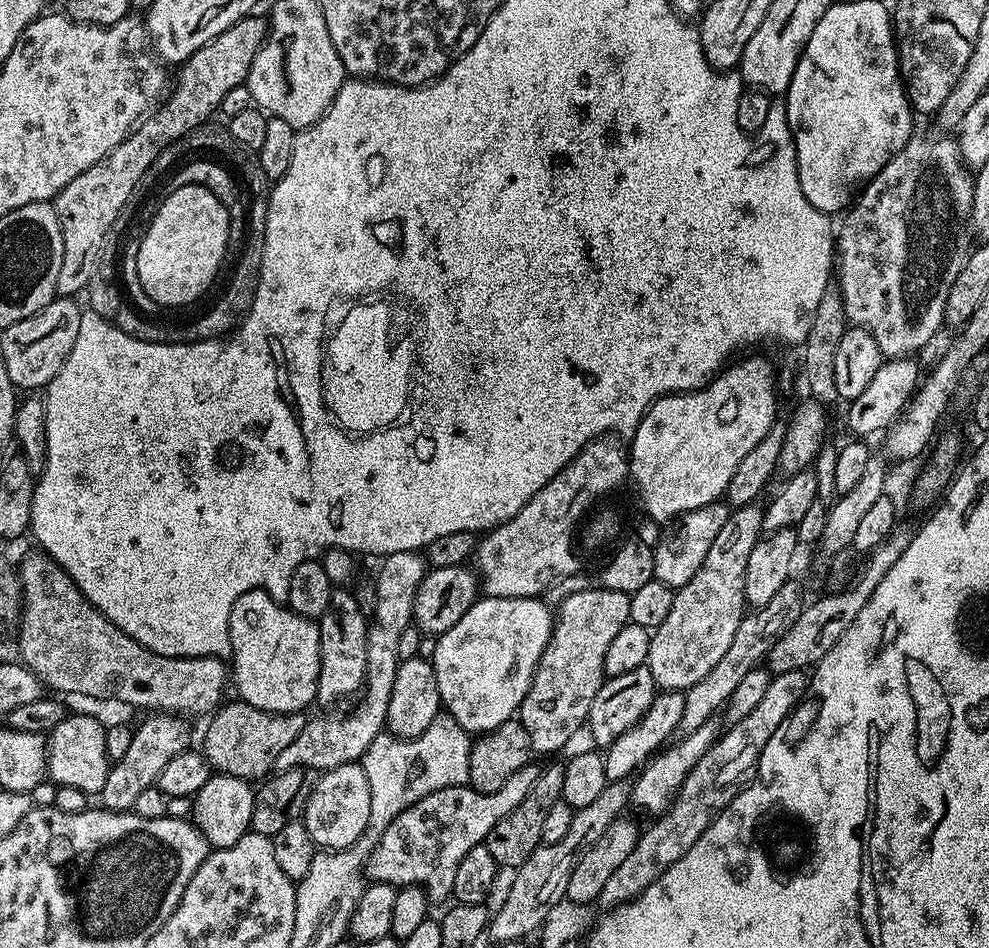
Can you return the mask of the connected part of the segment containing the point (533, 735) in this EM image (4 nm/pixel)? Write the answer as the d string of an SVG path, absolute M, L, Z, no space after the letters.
M597 586L597 588L584 588L581 592L572 592L560 604L560 609L556 612L556 620L554 616L554 623L550 628L550 635L548 637L548 645L544 648L544 653L540 656L540 663L536 665L536 672L532 675L532 687L529 688L524 700L518 709L518 724L524 729L525 734L528 735L528 743L531 751L536 752L556 752L580 727L585 727L588 719L588 711L594 702L594 696L598 694L598 690L604 684L606 679L604 675L604 659L606 658L606 649L609 648L610 642L614 642L614 636L618 634L618 630L622 630L625 624L629 623L628 615L630 614L630 602L628 601L629 593L624 590L617 590L616 588L605 588Z

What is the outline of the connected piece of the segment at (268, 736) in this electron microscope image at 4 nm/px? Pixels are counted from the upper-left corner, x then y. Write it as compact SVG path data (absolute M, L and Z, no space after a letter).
M243 702L223 703L211 713L212 721L204 732L202 754L217 773L260 782L276 768L276 759L304 729L305 717L300 714L284 715L260 712Z

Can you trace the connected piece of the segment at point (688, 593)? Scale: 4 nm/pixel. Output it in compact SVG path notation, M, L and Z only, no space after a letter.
M756 502L741 504L733 511L736 513L728 516L698 574L675 589L674 606L670 606L666 622L651 633L646 667L661 689L687 690L702 682L722 662L726 650L730 650L730 642L734 642L734 634L738 634L738 626L746 615L746 562L750 562L750 554L764 532L764 508L758 505Z

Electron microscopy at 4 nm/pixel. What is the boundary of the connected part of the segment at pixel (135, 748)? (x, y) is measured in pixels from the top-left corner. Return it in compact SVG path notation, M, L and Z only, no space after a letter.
M152 714L132 734L130 748L120 761L111 765L106 786L98 794L101 805L109 812L127 812L135 809L136 799L143 791L159 781L162 770L170 758L189 751L192 732L180 714Z

